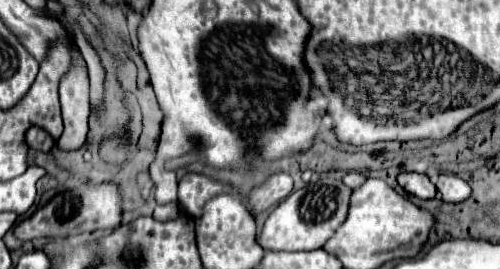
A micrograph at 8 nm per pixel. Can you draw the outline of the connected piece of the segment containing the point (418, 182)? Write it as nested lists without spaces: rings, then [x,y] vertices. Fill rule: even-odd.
[[[412,172],[412,174],[400,174],[398,176],[398,184],[408,192],[408,194],[412,194],[412,196],[416,196],[416,198],[420,198],[420,200],[432,200],[434,196],[436,196],[436,188],[434,188],[434,184],[428,180],[428,176],[426,174],[416,174],[416,172]]]

